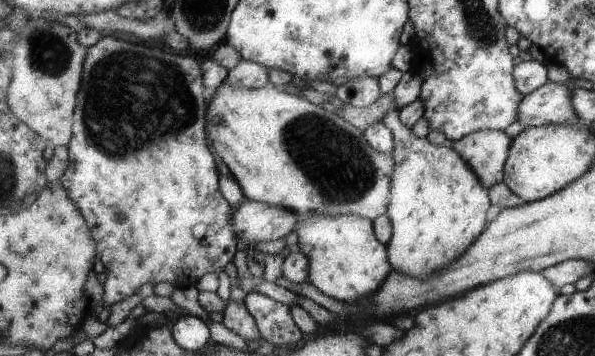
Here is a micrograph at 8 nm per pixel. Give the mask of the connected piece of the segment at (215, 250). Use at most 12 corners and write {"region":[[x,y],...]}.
{"region":[[87,50],[70,165],[107,279],[238,253],[193,53]]}

